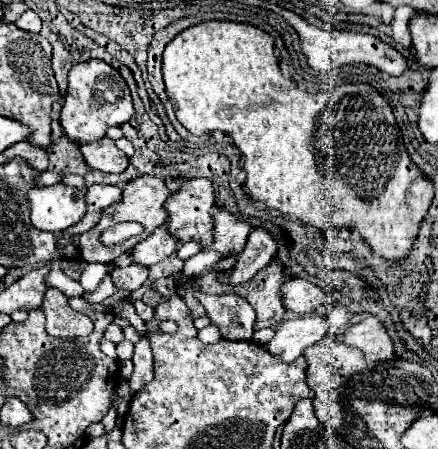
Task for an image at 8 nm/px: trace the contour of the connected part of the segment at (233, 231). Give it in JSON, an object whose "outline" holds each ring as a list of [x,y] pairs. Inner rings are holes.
{"outline":[[[216,206],[212,208],[212,216],[216,218],[216,242],[206,248],[216,250],[224,256],[240,254],[250,230],[252,230],[250,222],[234,216],[232,212],[228,212],[224,208],[216,208]]]}

